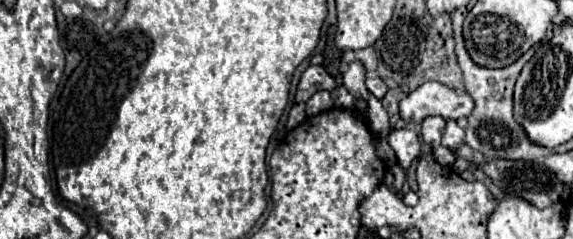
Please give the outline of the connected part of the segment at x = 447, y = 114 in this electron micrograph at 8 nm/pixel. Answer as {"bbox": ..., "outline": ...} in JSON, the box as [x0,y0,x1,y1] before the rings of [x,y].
{"bbox":[400,81,474,123],"outline":[[[436,81],[422,83],[400,101],[400,117],[406,123],[420,123],[432,115],[440,115],[444,119],[460,119],[468,117],[472,109],[474,101],[468,93],[458,95],[454,89]]]}

